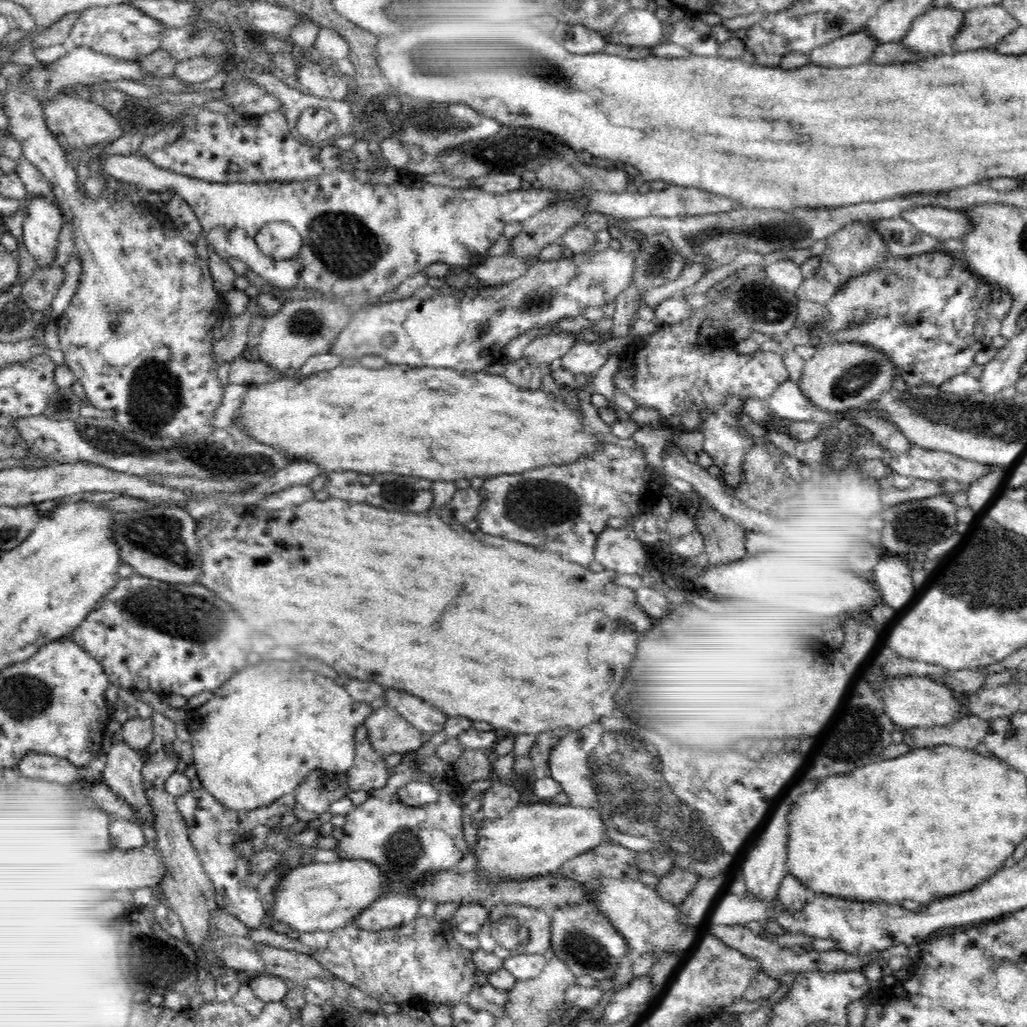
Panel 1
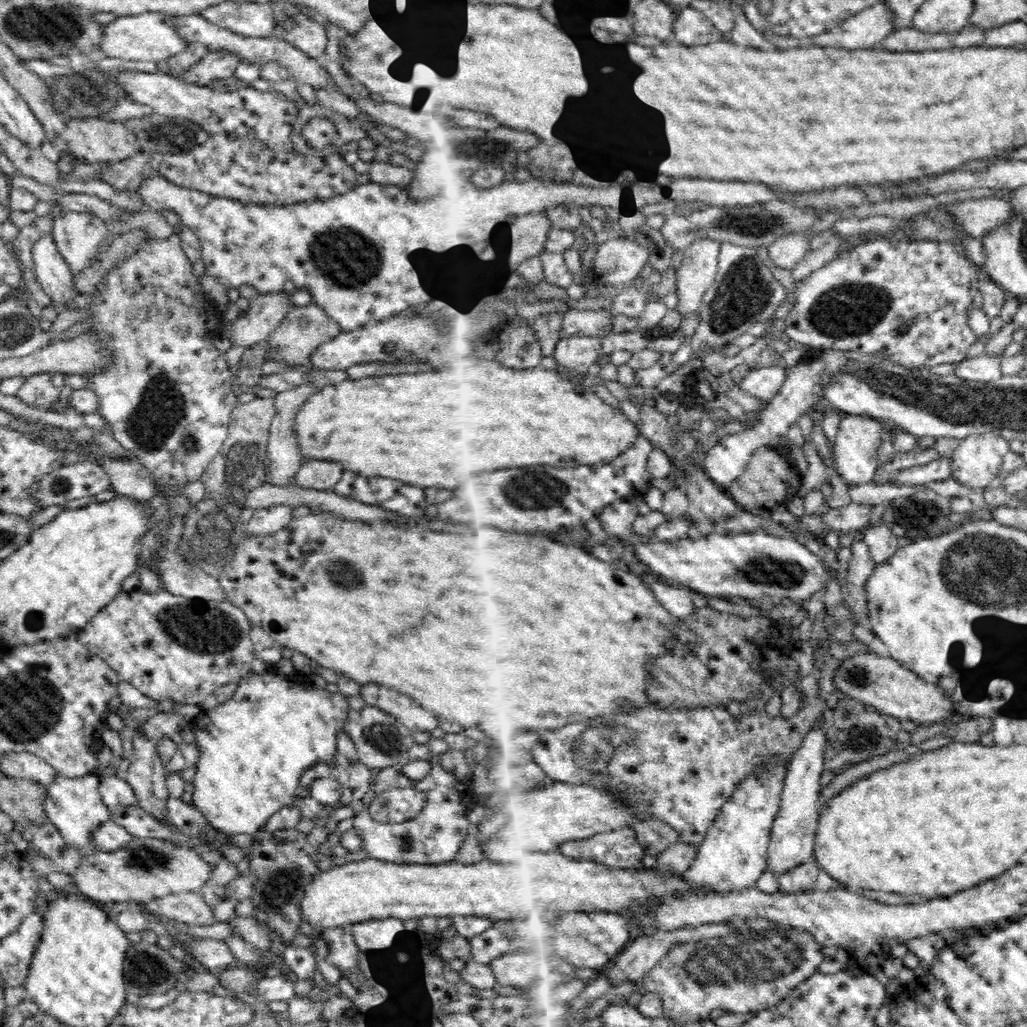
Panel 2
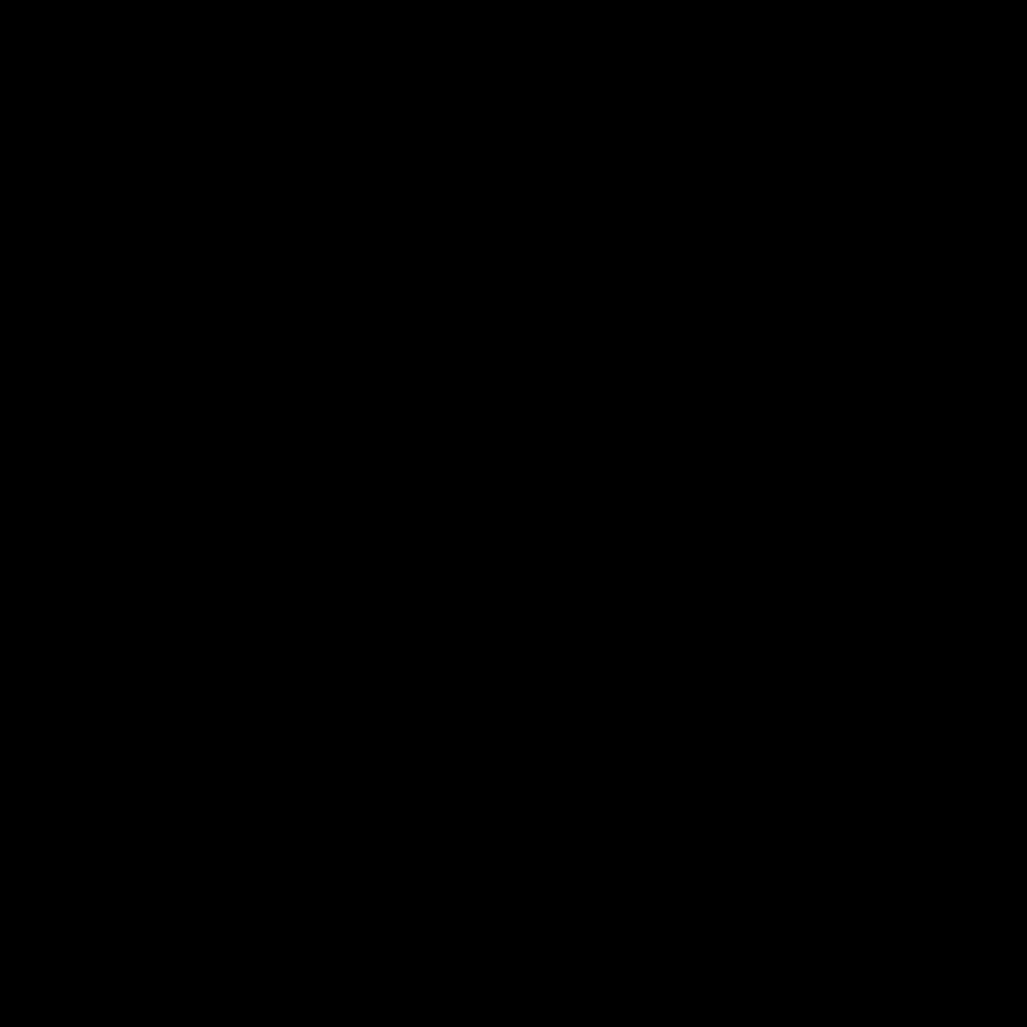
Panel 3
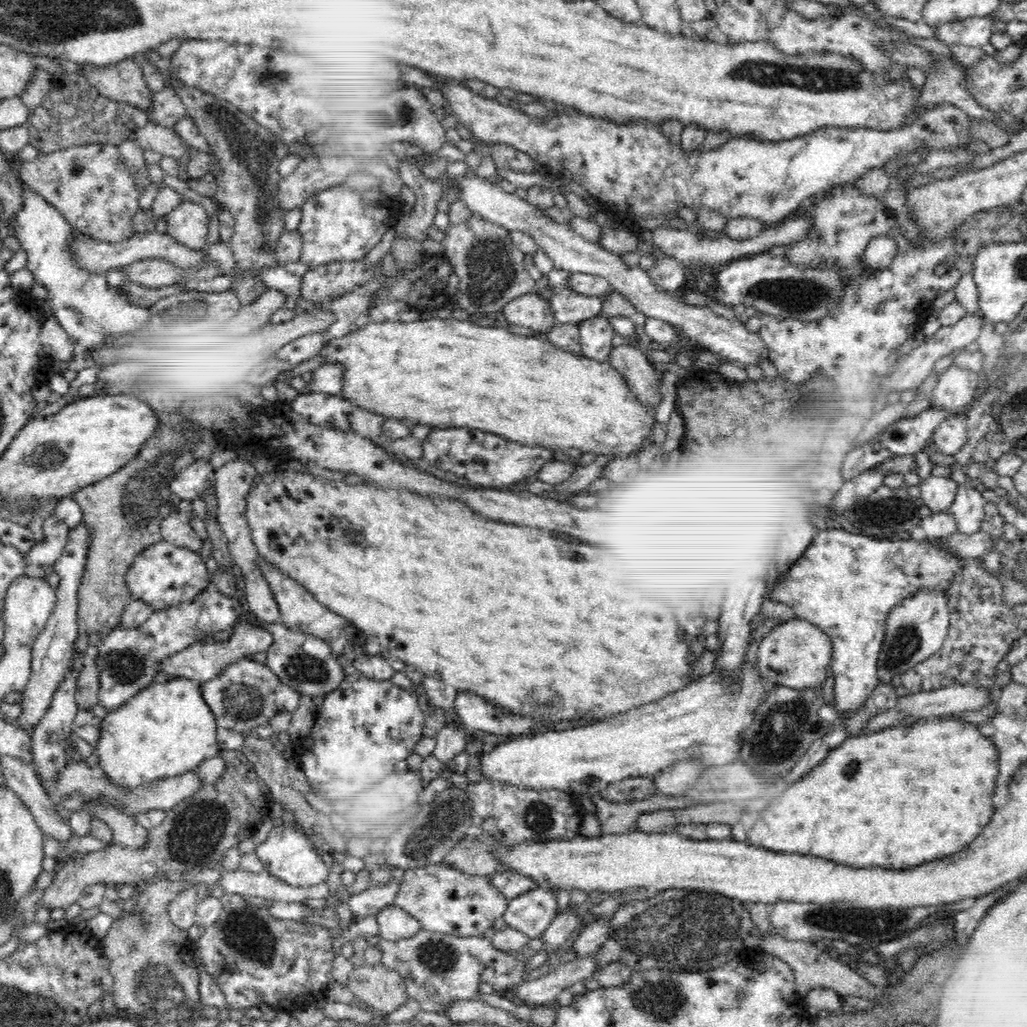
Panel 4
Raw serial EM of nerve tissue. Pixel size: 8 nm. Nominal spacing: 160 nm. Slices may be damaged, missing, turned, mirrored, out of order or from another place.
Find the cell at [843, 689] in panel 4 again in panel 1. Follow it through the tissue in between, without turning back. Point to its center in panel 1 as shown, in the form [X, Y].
[963, 592]

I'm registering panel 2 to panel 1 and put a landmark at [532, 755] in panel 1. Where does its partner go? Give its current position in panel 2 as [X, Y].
[522, 743]

